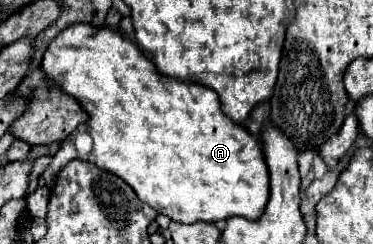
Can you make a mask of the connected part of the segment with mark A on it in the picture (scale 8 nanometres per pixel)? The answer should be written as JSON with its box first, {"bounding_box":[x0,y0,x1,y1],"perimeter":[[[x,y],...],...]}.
{"bounding_box":[40,22,270,222],"perimeter":[[[82,22],[62,30],[46,48],[40,68],[46,78],[62,92],[80,102],[88,114],[88,122],[78,132],[88,132],[94,140],[88,162],[126,180],[142,202],[158,214],[166,214],[174,222],[216,222],[230,216],[256,220],[268,202],[270,182],[262,146],[240,126],[222,114],[214,90],[162,76],[152,58],[148,58],[122,32],[108,26],[86,26]]]}

